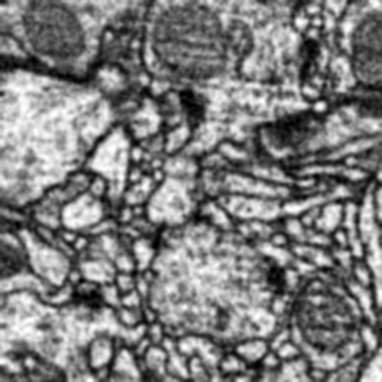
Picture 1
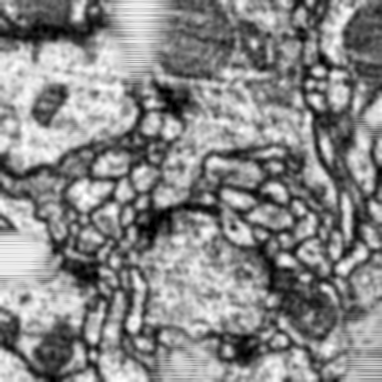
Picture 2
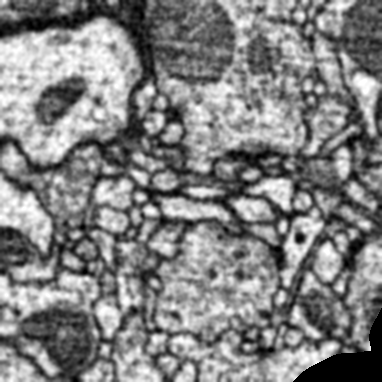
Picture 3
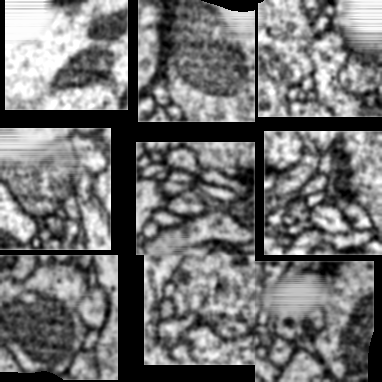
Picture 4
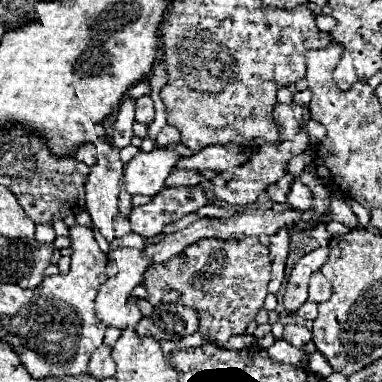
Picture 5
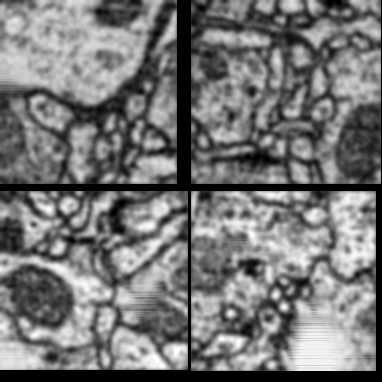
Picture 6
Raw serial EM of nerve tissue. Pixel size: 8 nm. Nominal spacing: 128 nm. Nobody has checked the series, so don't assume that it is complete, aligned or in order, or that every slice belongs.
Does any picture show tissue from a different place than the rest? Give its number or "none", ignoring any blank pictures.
none

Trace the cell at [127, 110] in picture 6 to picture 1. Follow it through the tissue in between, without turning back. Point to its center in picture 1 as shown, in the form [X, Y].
[154, 146]

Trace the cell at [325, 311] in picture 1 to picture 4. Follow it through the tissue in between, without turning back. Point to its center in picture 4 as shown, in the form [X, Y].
[292, 323]

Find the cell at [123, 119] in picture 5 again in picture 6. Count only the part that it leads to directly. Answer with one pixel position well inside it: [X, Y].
[103, 146]

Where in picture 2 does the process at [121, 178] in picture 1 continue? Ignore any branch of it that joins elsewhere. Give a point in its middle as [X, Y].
[107, 219]

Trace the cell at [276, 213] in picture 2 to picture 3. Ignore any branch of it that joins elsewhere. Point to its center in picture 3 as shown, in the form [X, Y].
[251, 210]

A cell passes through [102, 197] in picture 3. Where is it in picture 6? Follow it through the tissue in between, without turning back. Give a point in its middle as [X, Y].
[147, 175]

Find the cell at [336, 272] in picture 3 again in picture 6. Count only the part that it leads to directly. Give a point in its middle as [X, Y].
[324, 109]

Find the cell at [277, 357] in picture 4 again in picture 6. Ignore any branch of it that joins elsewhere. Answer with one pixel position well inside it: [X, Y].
[301, 147]

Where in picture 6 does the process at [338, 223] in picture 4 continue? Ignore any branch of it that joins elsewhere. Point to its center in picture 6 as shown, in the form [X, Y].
[291, 5]

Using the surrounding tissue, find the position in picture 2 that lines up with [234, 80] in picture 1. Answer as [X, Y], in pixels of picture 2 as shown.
[231, 70]

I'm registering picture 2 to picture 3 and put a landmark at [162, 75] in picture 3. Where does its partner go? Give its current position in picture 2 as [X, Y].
[161, 73]

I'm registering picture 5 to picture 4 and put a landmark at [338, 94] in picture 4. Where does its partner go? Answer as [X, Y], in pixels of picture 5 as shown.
[333, 93]

